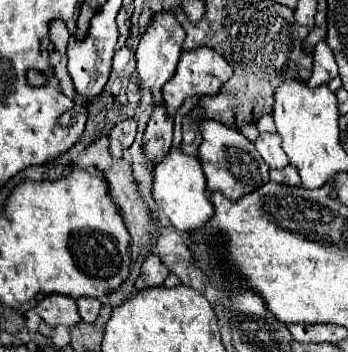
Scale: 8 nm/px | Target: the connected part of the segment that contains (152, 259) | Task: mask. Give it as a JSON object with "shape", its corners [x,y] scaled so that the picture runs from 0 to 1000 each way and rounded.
{"shape":[[[422,722],[405,756],[405,778],[388,795],[388,818],[411,824],[434,813],[463,813],[480,784],[486,784],[486,761],[468,750],[468,739],[451,722]]]}

